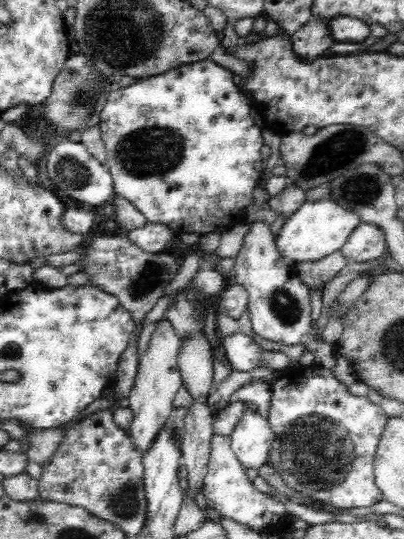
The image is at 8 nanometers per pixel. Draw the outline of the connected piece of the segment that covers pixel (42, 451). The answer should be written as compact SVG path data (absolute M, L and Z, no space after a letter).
M63 425L61 428L49 428L38 430L27 428L26 437L29 443L29 450L26 456L29 460L35 461L40 466L44 466L53 457L54 451L58 448L62 438L65 437L66 431L71 427Z

